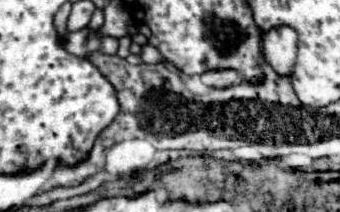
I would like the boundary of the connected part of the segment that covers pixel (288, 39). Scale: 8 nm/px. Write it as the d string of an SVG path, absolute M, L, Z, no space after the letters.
M289 26L273 28L263 36L265 62L281 76L291 76L297 56L297 32Z

